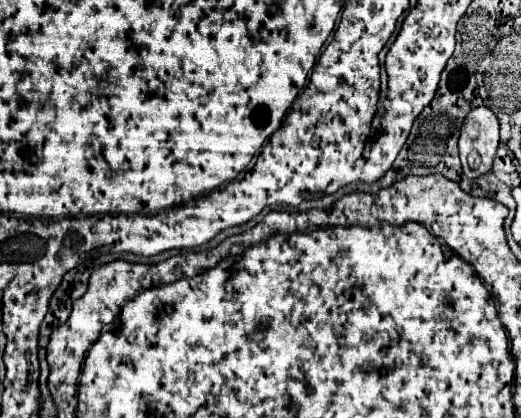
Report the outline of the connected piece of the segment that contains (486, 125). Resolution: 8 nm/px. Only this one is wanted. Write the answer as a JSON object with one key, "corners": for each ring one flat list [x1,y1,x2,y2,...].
{"corners":[[486,107,472,109,460,129,458,139,462,171,468,179,486,175,498,149,498,119]]}

